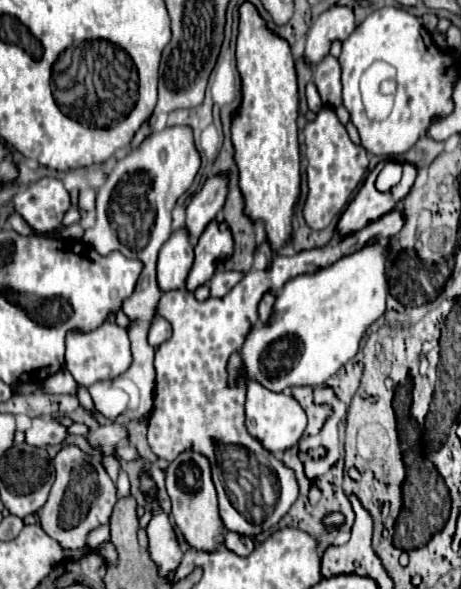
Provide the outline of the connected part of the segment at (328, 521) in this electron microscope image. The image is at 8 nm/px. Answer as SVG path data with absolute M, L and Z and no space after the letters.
M333 511L333 513L327 513L325 517L323 517L323 525L325 525L325 529L339 529L341 525L345 523L345 515L343 513L339 513L339 511Z

